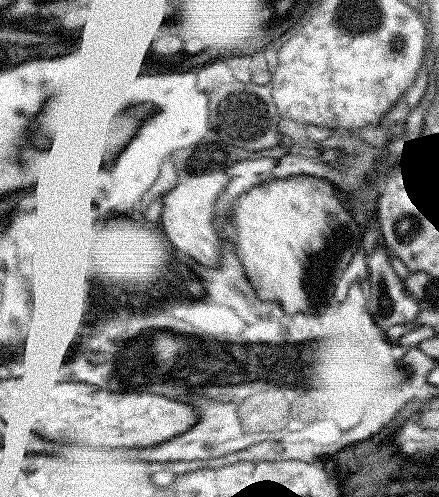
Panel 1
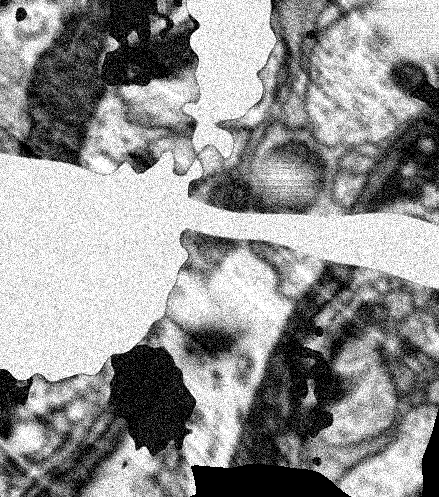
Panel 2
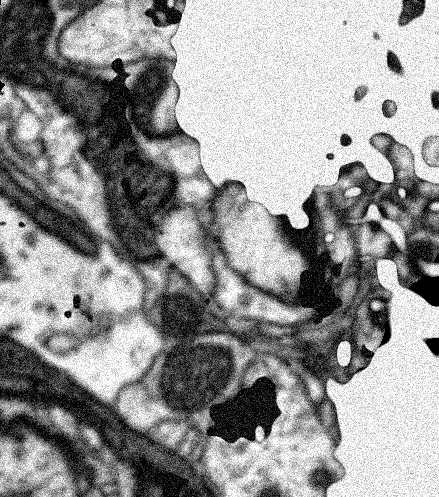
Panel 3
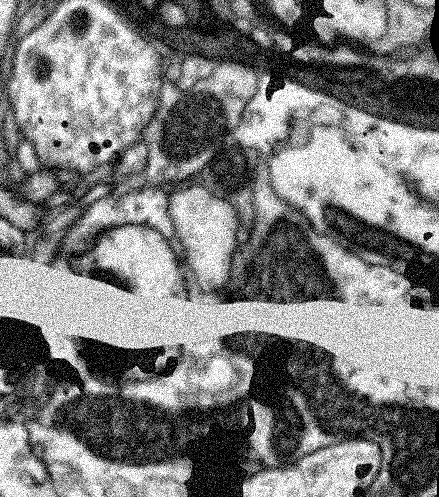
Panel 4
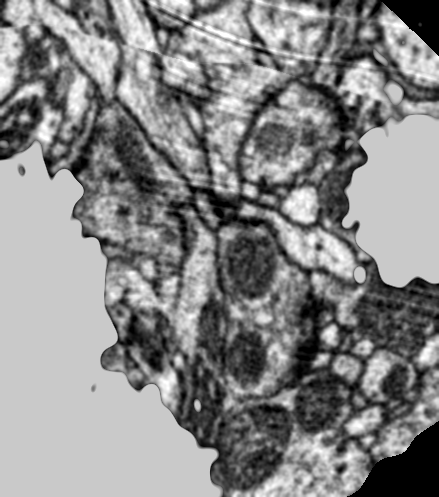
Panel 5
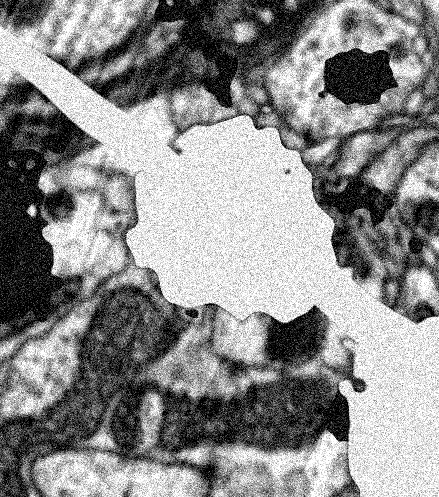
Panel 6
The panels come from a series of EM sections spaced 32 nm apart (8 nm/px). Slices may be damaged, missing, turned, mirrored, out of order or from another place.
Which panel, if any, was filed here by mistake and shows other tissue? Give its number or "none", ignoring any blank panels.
5

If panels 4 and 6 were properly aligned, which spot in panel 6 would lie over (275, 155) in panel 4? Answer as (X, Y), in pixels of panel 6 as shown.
(115, 234)

